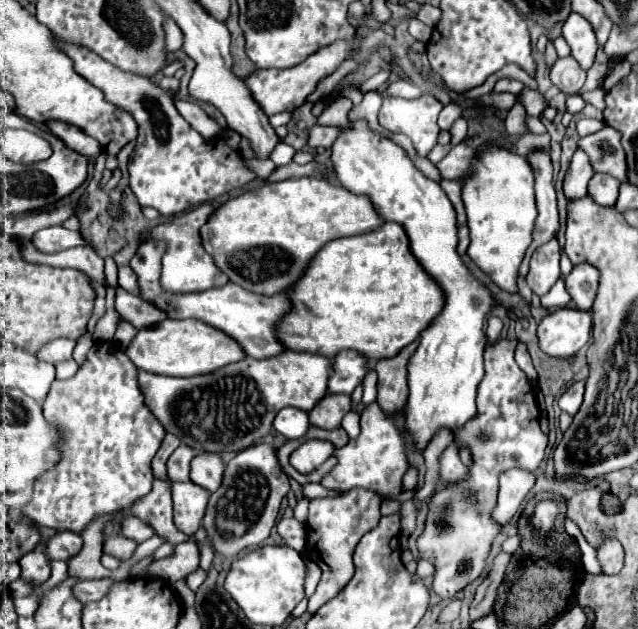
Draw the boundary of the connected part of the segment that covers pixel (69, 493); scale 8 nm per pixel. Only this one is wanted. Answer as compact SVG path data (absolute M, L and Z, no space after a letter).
M93 343L83 365L71 379L53 381L51 391L43 401L43 417L59 431L61 441L57 443L57 449L61 459L57 461L57 465L53 465L53 469L39 475L33 483L33 495L21 509L21 513L31 523L35 523L37 527L81 533L95 517L109 515L117 509L127 509L139 497L151 491L151 459L161 447L165 429L145 405L135 365L115 343Z

